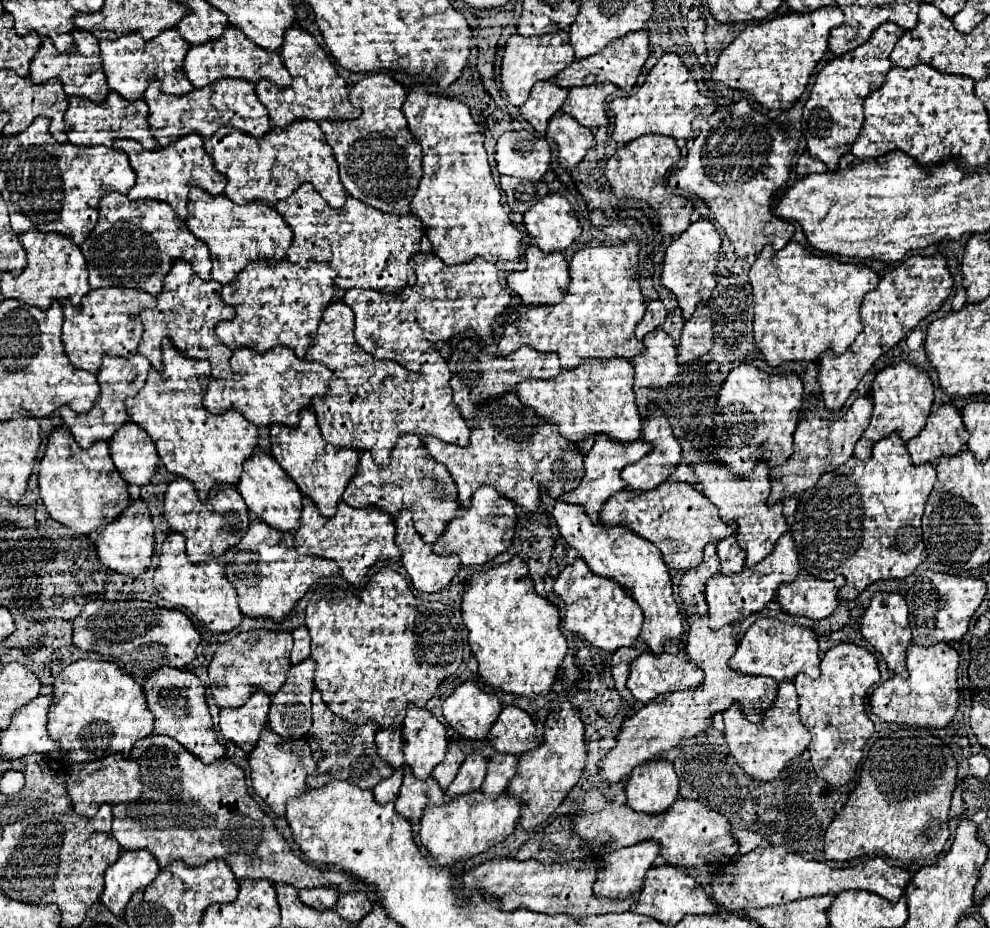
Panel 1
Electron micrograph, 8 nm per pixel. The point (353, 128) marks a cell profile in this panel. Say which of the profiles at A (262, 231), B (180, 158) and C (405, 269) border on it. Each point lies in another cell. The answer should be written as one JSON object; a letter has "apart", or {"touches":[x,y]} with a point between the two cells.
{"A":"apart","B":"apart","C":{"touches":[375,208]}}

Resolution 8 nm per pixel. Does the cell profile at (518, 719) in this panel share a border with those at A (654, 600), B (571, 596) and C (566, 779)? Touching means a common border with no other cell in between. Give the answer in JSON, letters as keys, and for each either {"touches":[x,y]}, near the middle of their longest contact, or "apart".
{"A":"apart","B":"apart","C":{"touches":[531,749]}}

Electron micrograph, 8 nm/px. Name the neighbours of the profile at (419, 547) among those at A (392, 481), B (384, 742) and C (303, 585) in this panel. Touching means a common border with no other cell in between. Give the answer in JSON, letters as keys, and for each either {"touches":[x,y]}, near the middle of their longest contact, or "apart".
{"A":{"touches":[413,525]},"B":"apart","C":"apart"}

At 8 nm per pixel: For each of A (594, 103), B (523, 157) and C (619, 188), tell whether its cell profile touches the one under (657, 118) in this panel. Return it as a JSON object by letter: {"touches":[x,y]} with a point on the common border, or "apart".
{"A":{"touches":[607,108]},"B":"apart","C":{"touches":[651,134]}}

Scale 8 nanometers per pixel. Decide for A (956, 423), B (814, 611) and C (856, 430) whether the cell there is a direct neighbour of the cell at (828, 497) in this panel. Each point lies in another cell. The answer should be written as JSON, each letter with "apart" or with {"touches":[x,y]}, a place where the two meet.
{"A":{"touches":[912,461]},"B":{"touches":[816,577]},"C":{"touches":[825,473]}}

